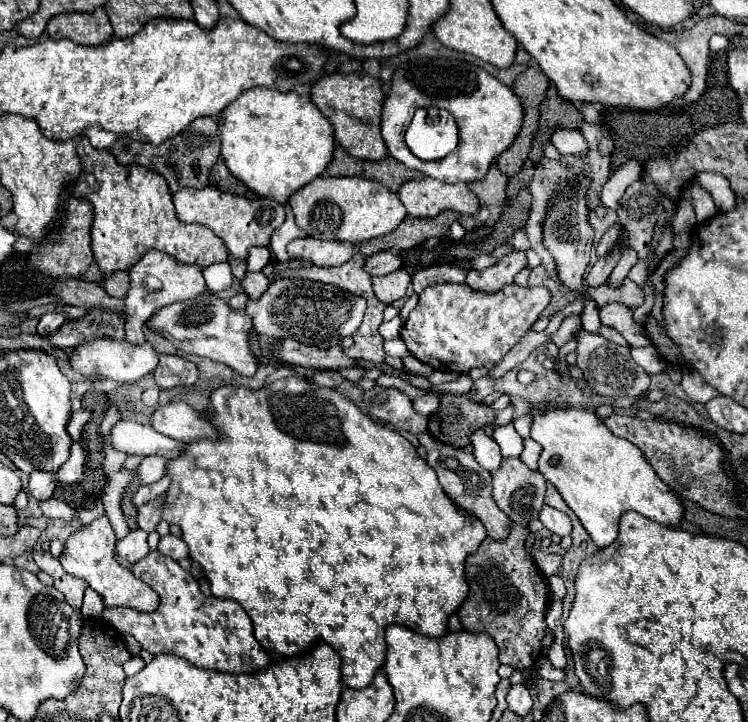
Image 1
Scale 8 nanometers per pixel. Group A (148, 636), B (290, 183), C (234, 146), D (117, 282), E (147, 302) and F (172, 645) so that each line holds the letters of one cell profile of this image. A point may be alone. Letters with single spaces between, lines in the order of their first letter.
A F
B C
D
E

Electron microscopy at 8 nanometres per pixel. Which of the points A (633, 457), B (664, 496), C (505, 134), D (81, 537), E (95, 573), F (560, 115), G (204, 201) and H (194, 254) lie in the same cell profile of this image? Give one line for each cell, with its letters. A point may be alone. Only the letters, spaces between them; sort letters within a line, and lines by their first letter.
A B
C
D E
F
G
H

